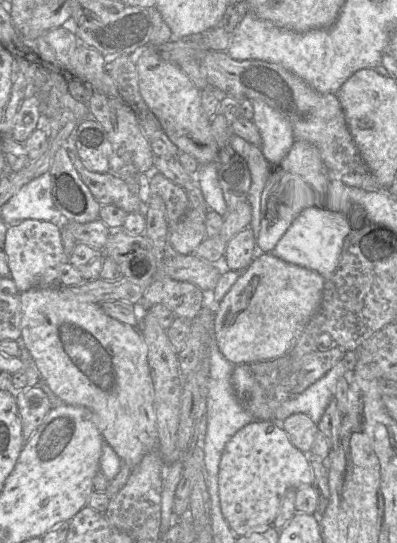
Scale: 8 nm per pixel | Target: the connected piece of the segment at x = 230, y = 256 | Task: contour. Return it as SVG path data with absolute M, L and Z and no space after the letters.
M250 228L236 234L228 243L223 259L223 269L244 271L254 259L256 240Z

